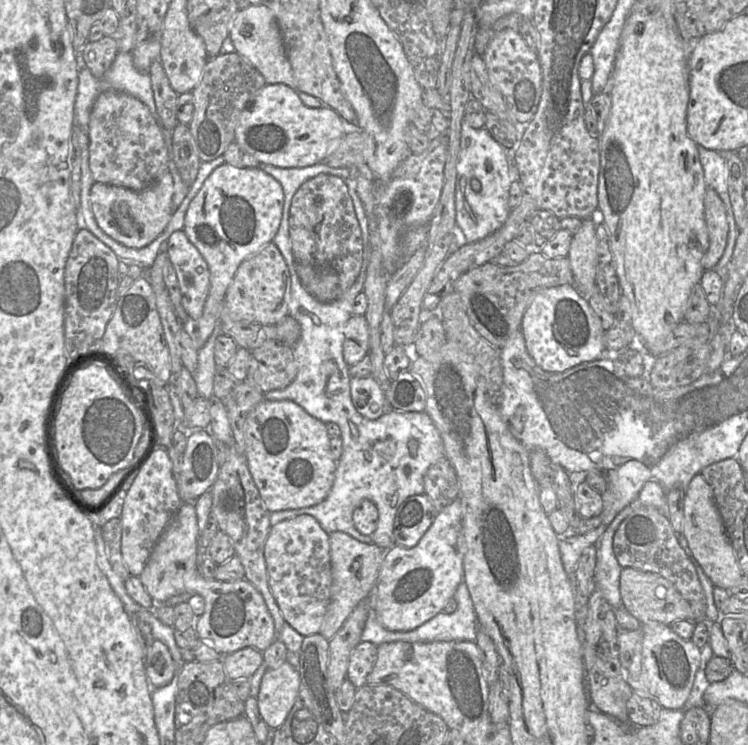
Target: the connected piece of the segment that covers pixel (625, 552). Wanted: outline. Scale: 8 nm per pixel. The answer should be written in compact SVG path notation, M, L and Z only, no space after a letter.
M651 506L633 511L617 528L613 537L613 551L622 568L632 567L656 573L670 581L694 612L692 621L706 621L705 598L696 569L679 545L668 516Z

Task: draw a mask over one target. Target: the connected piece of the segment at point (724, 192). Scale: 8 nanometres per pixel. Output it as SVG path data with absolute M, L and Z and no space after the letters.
M697 146L697 151L703 168L707 187L715 190L725 205L727 222L729 226L728 236L730 236L731 223L729 220L727 207L732 207L732 205L728 193L727 161L723 159L717 152L709 150L705 147Z

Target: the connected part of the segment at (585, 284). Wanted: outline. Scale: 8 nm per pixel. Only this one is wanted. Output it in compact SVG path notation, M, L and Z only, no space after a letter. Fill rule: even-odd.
M596 210L591 218L582 219L580 229L573 234L568 259L570 262L573 285L589 301L596 284L597 237L595 224L603 223L601 211Z

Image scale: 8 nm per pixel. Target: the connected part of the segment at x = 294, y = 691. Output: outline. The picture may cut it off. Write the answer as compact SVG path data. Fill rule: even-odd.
M285 661L264 673L257 696L258 710L270 729L279 728L293 707L300 690L298 670Z

